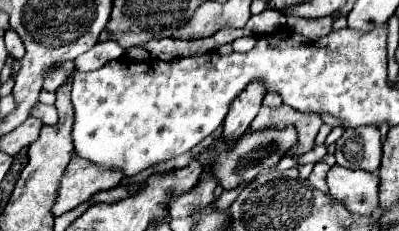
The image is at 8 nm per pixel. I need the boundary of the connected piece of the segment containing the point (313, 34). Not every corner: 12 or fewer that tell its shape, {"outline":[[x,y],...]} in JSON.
{"outline":[[287,17],[287,27],[307,39],[323,37],[333,17]]}

